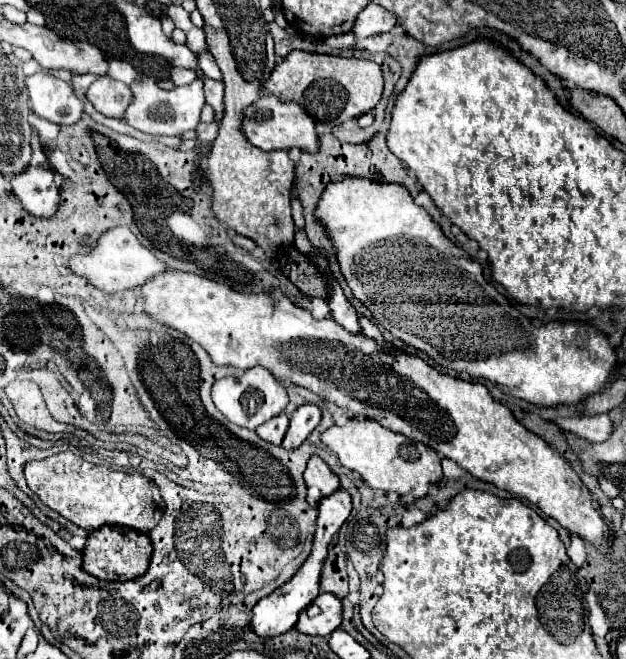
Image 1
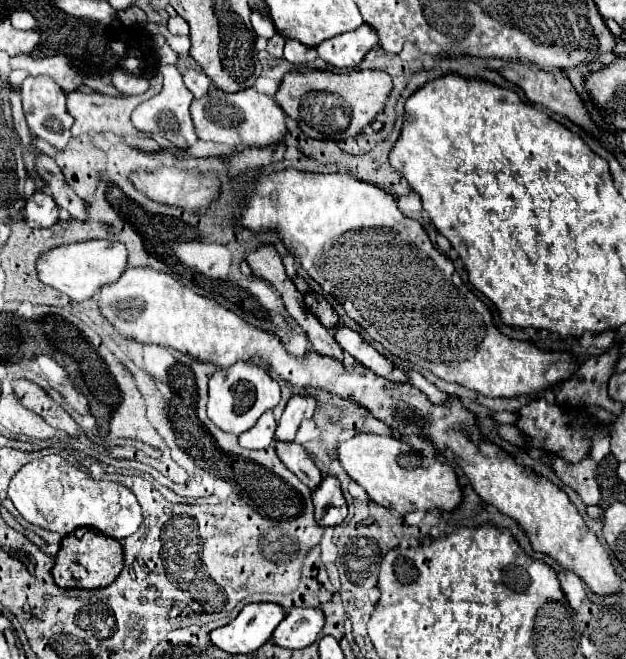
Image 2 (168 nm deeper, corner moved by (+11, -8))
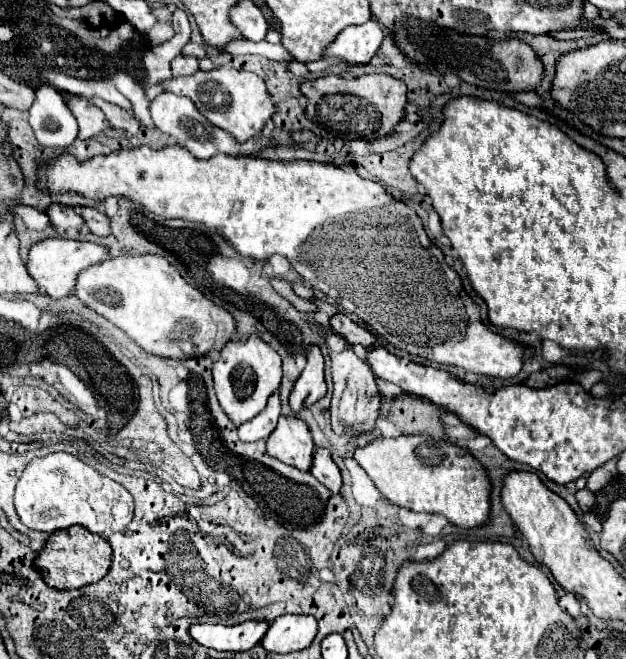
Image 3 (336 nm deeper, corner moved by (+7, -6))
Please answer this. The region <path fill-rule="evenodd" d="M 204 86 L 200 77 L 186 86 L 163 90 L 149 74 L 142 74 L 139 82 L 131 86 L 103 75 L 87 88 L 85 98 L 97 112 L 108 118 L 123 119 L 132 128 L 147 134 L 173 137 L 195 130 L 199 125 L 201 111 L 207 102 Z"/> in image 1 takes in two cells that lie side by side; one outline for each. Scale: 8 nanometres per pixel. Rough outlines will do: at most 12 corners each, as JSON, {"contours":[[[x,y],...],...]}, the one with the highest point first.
{"contours":[[[149,74],[131,87],[124,121],[173,137],[195,130],[206,104],[200,77],[163,90]],[[103,75],[85,98],[104,116],[124,119],[130,86]]]}

